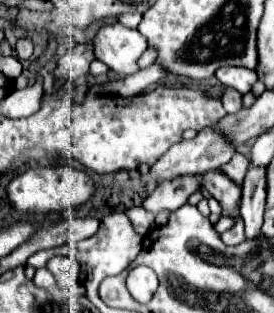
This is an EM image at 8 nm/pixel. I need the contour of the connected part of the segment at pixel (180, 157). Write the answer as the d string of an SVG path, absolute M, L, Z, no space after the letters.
M205 127L201 129L193 139L183 139L177 145L173 145L149 171L149 175L141 175L141 183L157 183L159 179L173 179L179 175L197 175L203 173L207 169L213 167L221 167L225 163L229 163L229 159L237 153L237 149L233 149L233 145L229 145L229 141L225 141L225 137L217 137L217 133L213 133L213 129Z

